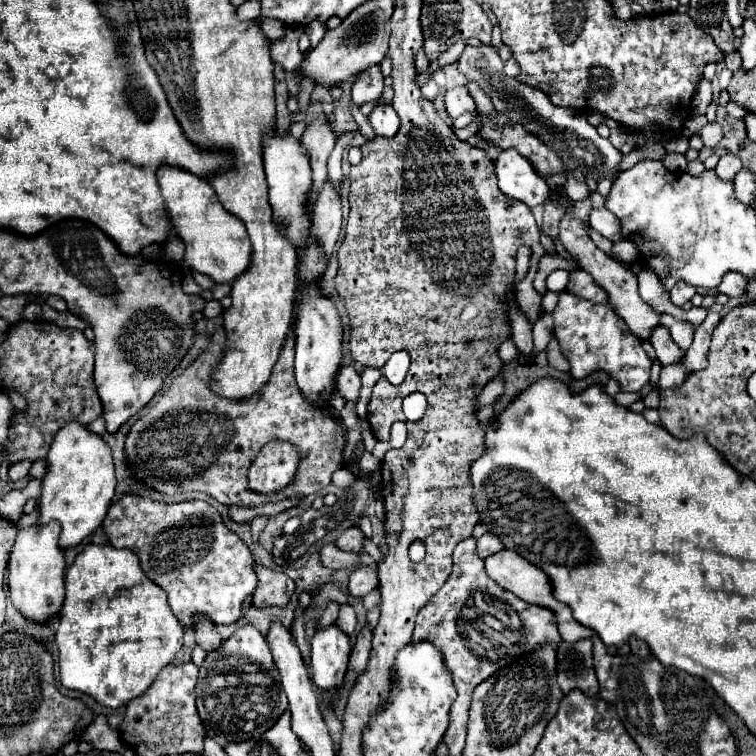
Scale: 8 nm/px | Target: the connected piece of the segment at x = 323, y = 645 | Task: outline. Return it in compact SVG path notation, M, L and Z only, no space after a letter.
M337 625L319 629L311 641L313 683L321 689L341 685L351 653L351 639Z

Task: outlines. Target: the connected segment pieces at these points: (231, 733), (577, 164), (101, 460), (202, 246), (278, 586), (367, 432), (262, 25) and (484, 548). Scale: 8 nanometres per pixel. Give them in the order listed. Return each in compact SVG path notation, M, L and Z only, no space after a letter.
M253 623L241 625L219 649L207 653L197 681L197 711L209 733L227 741L247 741L265 733L287 709L279 673L265 637Z
M467 45L457 61L459 73L465 75L469 81L475 81L489 95L489 99L493 101L499 113L507 115L513 125L521 125L527 133L535 135L541 143L555 149L555 153L559 155L559 159L563 159L569 171L581 171L583 175L591 175L595 181L601 181L605 177L617 179L619 173L617 169L623 159L621 151L615 149L609 143L609 139L603 139L581 111L573 107L553 105L547 93L543 93L541 89L525 85L515 77L507 77L503 65L505 63L497 55L497 49L491 45L481 45L481 47Z
M69 421L57 431L47 455L47 473L43 477L43 491L39 499L39 523L57 519L61 523L59 545L63 549L75 547L101 525L107 509L111 507L113 495L115 467L111 459L111 447L79 421Z
M167 163L157 169L157 183L165 199L169 221L175 233L185 243L185 267L213 277L215 283L231 283L233 277L243 273L249 265L251 255L245 225L217 201L217 193L213 193L213 187L205 179Z
M255 565L257 569L257 589L251 595L253 605L257 607L265 607L265 605L287 605L293 591L295 591L295 583L279 569L267 569L261 565Z
M360 419L362 423L362 438L363 438L363 444L365 450L368 452L372 452L374 446L377 443L377 439L375 439L375 436L373 435L370 426L368 424L367 419Z
M257 17L257 21L259 21L259 29L263 29L263 35L269 37L269 41L281 39L281 35L285 35L285 25L279 19Z
M485 533L483 537L477 539L477 555L481 559L485 559L501 549L503 549L503 545L501 545L501 541L497 541L497 537L493 537L493 533Z

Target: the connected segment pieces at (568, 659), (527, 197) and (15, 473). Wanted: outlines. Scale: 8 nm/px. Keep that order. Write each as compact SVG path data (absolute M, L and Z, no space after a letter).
M591 639L559 645L557 683L563 693L569 693L571 689L581 689L589 697L599 695L599 681L593 669L593 641Z
M503 149L495 161L499 189L513 199L523 201L527 207L541 205L551 193L545 179L533 169L529 159L521 157L517 149Z
M28 459L18 463L13 463L8 470L10 480L17 481L21 479L21 477L25 477L25 475L29 473L29 467L31 467L31 461Z

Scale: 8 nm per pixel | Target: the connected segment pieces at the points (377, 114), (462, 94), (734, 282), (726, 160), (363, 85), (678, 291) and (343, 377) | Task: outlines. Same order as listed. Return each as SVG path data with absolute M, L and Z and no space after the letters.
M375 105L373 111L367 115L375 135L381 135L381 137L393 137L399 129L399 117L395 113L395 109L391 109L391 105Z
M455 87L455 89L449 89L445 93L445 107L447 107L447 113L449 117L459 117L463 113L473 113L477 107L475 107L475 99L471 97L469 89L467 87Z
M725 273L723 281L717 287L717 291L725 293L729 297L737 297L737 295L741 295L745 291L745 287L747 287L747 281L743 279L743 275L739 275L739 273Z
M725 155L719 159L717 167L715 167L715 175L719 179L725 179L725 181L733 181L735 179L735 173L741 171L741 161L737 155Z
M373 65L373 67L361 71L355 77L351 93L353 93L353 103L355 105L377 101L381 97L381 93L383 93L383 75L381 75L381 69L377 65Z
M677 281L677 283L673 285L673 289L669 291L669 295L671 295L671 301L673 301L677 307L681 307L685 301L689 301L689 299L695 295L695 287L687 285L685 281Z
M343 367L339 371L339 377L337 377L337 389L339 389L339 395L345 401L357 401L359 399L359 391L361 391L359 373L355 369L351 369L351 367Z

